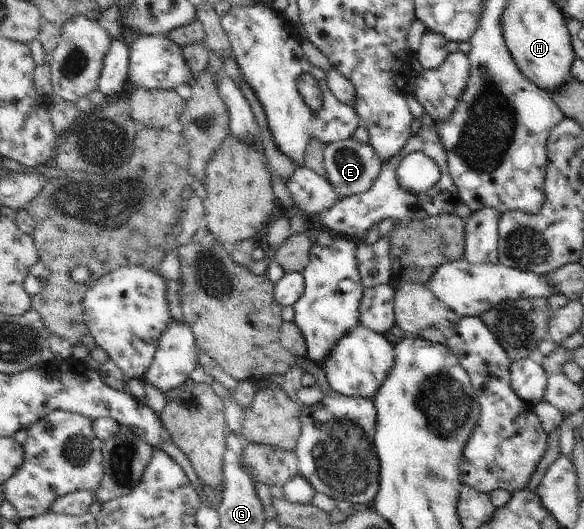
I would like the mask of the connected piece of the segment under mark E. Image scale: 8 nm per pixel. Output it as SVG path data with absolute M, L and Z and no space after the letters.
M352 138L332 142L324 148L327 180L344 198L368 191L383 167L374 148Z

